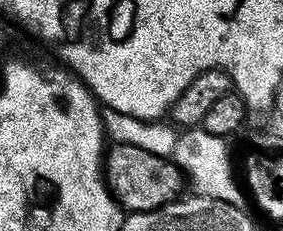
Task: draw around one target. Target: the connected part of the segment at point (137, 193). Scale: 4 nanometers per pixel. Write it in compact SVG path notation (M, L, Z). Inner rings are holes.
M114 144L105 151L104 177L115 202L123 211L135 214L158 210L170 202L178 201L184 194L184 175L181 168L169 157L145 151L134 144Z

